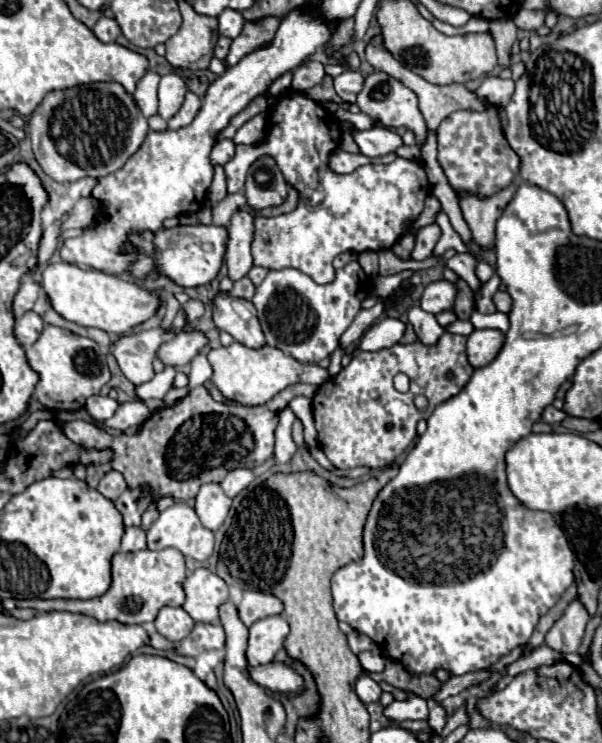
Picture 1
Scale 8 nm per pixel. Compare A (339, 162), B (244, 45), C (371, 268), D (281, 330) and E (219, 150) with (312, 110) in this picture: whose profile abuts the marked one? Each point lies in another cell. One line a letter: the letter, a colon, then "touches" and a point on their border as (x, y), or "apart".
A: touches (343, 173)
B: apart
C: touches (368, 250)
D: touches (306, 273)
E: touches (232, 156)

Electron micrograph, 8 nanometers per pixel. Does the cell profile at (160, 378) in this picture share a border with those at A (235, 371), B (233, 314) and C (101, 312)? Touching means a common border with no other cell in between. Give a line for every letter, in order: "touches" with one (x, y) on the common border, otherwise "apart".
A: apart
B: apart
C: apart

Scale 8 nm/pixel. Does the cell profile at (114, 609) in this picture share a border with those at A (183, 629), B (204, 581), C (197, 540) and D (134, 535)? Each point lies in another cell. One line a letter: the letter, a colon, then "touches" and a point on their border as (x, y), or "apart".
A: touches (164, 606)
B: touches (183, 590)
C: touches (166, 548)
D: touches (133, 550)

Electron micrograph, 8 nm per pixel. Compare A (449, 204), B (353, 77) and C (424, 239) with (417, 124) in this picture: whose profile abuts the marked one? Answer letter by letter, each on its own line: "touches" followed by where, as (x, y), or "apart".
A: touches (426, 139)
B: touches (360, 90)
C: apart

